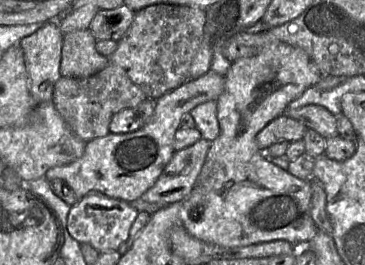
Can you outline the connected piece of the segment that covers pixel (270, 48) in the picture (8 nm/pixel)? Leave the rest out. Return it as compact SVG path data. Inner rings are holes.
M273 41L266 45L259 53L254 56L241 58L231 63L229 70L224 74L224 90L216 99L217 116L220 126L220 133L213 141L211 141L210 148L207 152L205 162L202 166L200 174L193 186L191 193L186 197L184 206L188 213L192 209L199 208L201 216L197 220L190 217L183 221L182 226L193 237L207 242L211 242L223 247L241 247L251 244L269 242L272 240L286 240L292 244L305 246L316 235L318 228L311 215L311 184L310 180L300 179L287 170L279 167L273 162L269 161L256 142L256 135L273 119L283 114L289 103L303 94L310 87L314 87L323 77L317 66L311 60L309 55L301 48L282 41Z

